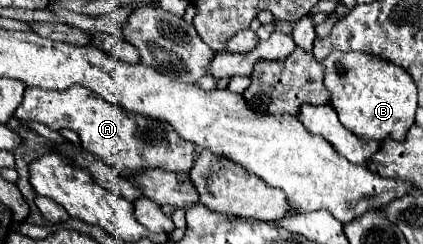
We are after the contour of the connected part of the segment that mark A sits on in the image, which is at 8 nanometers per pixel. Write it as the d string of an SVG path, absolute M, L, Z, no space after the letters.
M78 84L71 86L67 91L52 91L38 87L26 87L24 101L16 109L16 117L24 121L38 121L48 125L50 129L72 129L80 137L80 145L92 153L94 157L102 159L108 167L116 169L122 177L128 177L132 173L140 173L144 169L160 167L164 171L178 171L188 173L194 163L194 145L186 143L170 123L164 121L164 139L154 139L152 125L150 125L150 137L136 137L138 135L138 121L134 113L124 111L122 107L110 105L106 99L98 97L94 91L88 93L88 89Z

